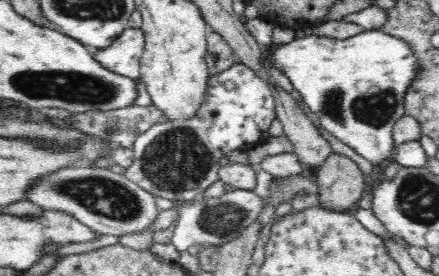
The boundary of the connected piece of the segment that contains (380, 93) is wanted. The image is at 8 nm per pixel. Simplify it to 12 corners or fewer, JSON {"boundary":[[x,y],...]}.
{"boundary":[[381,28],[306,36],[266,61],[373,167],[422,73]]}

